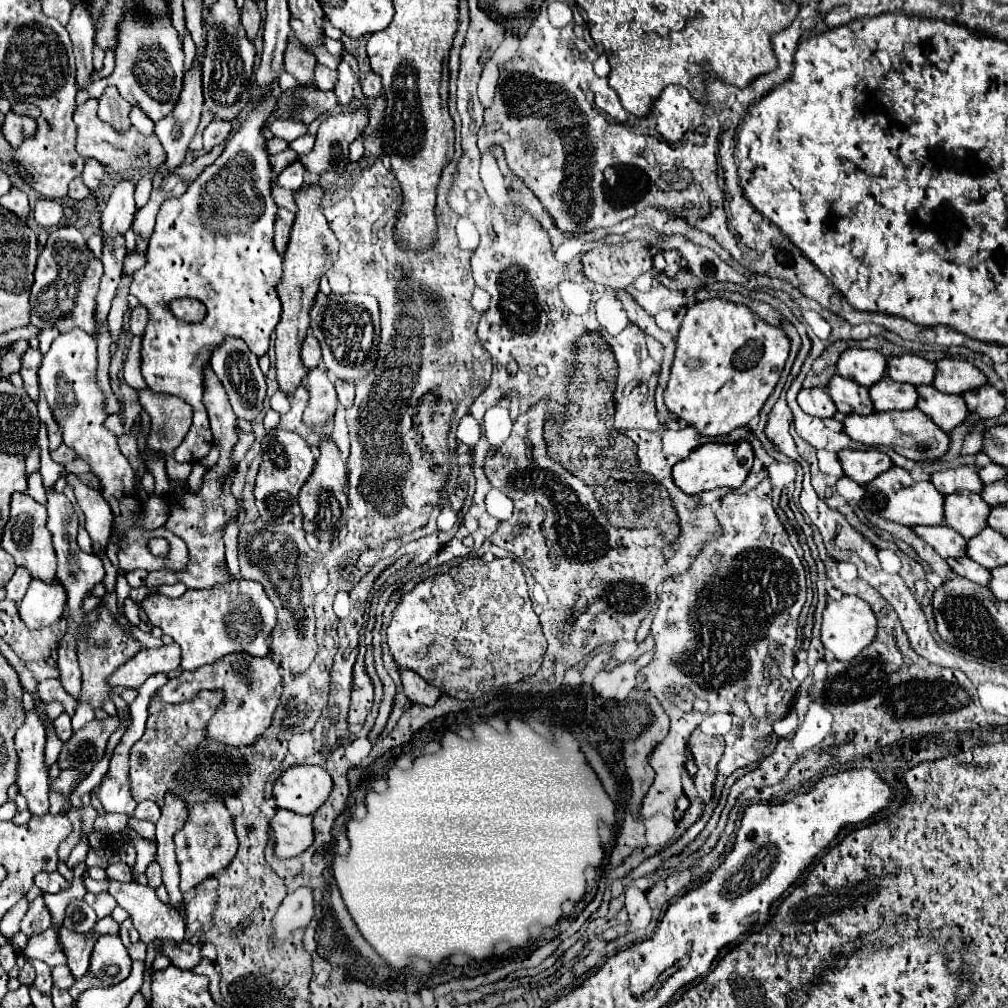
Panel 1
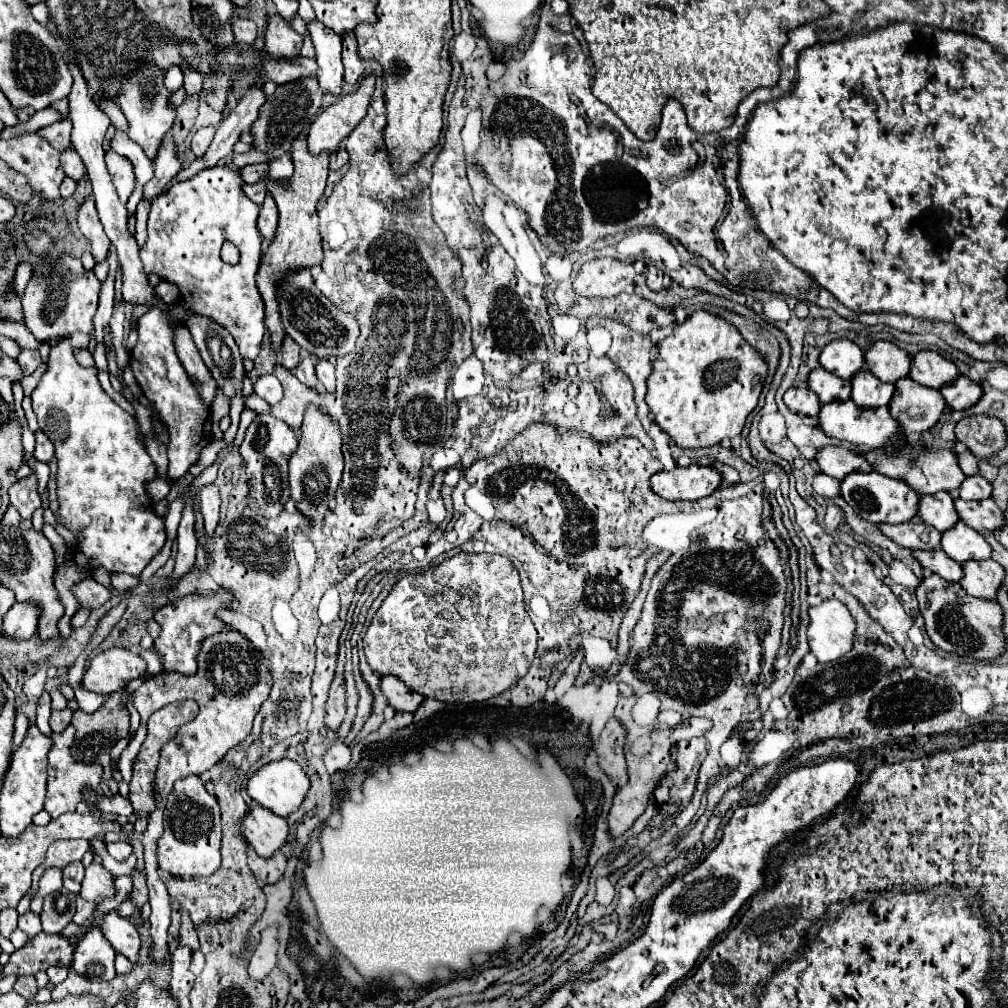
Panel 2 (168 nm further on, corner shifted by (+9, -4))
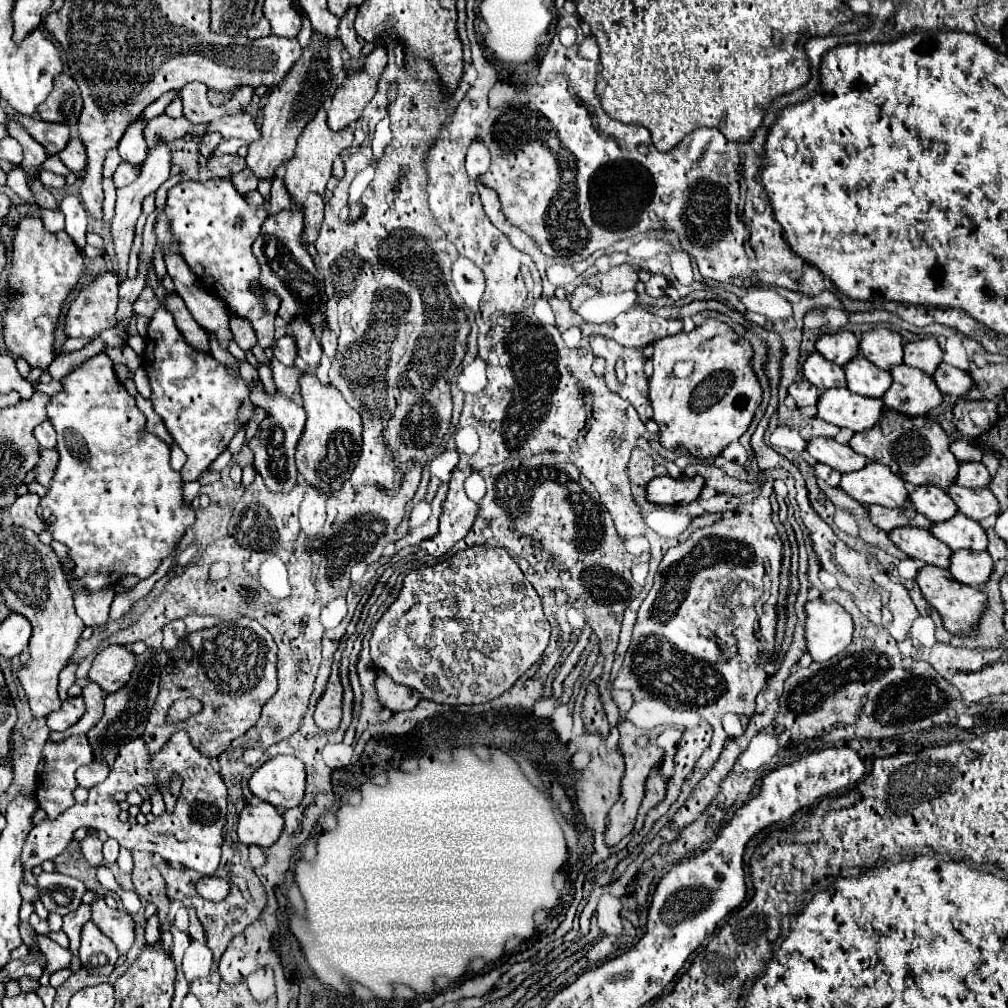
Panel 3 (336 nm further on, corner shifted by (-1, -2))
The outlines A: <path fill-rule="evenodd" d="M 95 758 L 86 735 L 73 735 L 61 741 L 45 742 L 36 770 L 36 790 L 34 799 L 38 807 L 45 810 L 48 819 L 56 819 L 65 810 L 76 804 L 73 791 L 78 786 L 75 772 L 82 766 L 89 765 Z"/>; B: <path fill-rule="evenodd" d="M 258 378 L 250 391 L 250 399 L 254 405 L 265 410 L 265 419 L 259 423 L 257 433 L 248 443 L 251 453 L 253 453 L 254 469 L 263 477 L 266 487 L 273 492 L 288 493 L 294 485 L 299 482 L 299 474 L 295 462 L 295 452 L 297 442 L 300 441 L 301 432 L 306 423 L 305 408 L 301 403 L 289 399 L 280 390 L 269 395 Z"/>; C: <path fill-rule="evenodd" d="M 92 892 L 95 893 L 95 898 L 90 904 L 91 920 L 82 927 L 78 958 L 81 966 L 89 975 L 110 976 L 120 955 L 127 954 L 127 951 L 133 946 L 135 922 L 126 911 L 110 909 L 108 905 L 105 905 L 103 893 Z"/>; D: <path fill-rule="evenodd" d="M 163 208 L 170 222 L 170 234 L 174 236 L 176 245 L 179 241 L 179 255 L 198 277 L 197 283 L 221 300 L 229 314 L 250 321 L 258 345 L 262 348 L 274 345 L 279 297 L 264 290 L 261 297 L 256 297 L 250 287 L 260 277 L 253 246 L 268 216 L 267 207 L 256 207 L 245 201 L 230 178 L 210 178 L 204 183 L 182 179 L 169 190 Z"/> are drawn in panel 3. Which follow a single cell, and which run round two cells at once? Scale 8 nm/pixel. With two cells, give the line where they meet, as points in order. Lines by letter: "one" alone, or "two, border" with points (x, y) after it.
A: one
B: one
C: two, border (91, 919), (112, 942), (119, 956)
D: one

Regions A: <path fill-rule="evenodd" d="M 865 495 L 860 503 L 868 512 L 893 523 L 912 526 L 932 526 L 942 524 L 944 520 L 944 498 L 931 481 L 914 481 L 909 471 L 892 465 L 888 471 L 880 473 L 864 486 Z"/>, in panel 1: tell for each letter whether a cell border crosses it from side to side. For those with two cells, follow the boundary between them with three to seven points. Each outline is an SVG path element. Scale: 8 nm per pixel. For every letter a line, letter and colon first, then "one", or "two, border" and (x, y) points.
A: one

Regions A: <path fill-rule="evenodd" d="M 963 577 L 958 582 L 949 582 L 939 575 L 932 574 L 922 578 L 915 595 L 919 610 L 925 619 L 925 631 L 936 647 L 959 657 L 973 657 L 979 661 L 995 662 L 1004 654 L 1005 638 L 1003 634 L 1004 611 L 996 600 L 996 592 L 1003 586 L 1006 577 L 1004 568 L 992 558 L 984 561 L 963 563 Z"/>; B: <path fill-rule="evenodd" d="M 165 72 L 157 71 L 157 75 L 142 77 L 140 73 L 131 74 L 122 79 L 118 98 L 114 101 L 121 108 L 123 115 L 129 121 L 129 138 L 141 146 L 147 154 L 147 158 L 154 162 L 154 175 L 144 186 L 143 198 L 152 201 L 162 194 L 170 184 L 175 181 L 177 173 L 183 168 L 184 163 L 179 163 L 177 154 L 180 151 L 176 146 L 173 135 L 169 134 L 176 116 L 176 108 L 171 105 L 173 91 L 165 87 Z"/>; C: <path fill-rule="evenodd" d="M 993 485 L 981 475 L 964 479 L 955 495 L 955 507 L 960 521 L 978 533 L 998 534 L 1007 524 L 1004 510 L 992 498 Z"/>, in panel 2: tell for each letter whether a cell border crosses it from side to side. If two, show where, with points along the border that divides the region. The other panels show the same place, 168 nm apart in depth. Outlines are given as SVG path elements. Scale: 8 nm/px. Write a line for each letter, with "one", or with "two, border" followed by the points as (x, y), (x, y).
A: two, border (958, 581), (959, 585), (969, 594), (979, 598), (995, 600)
B: two, border (168, 133), (160, 140), (153, 161)
C: two, border (956, 495), (964, 500), (991, 498)

